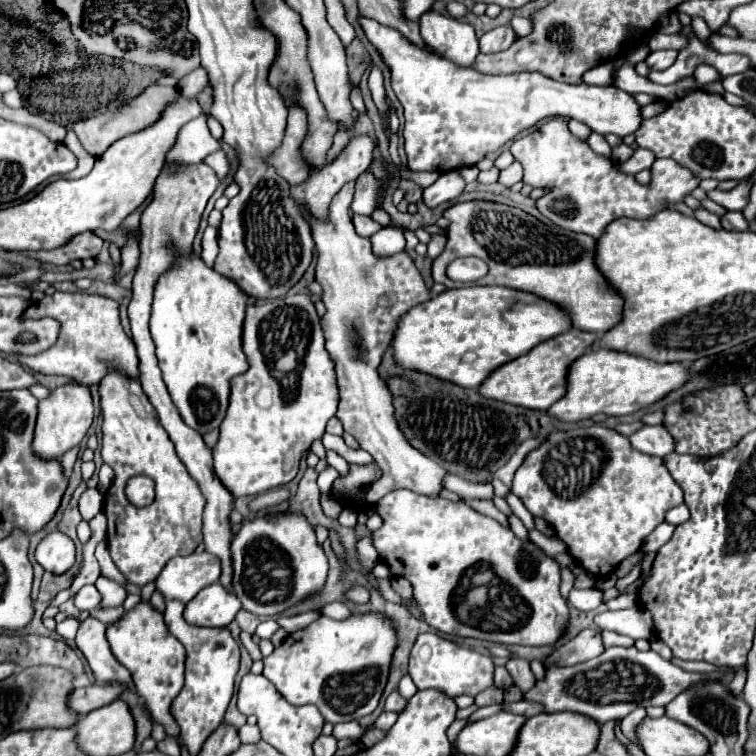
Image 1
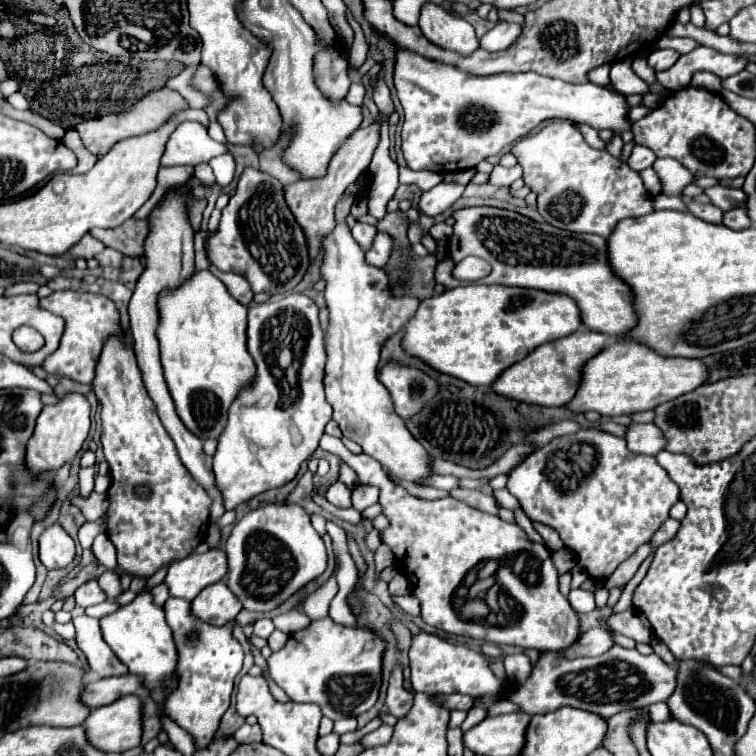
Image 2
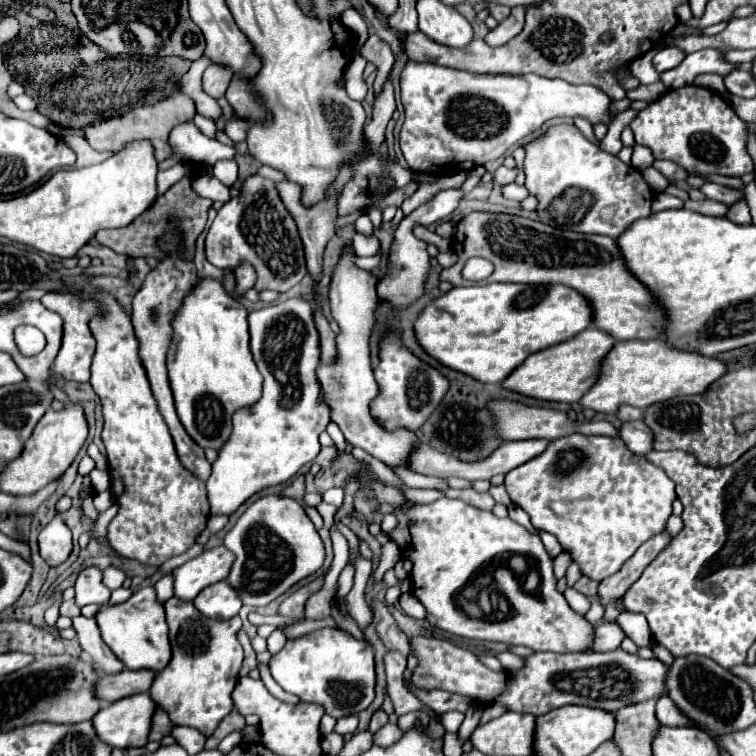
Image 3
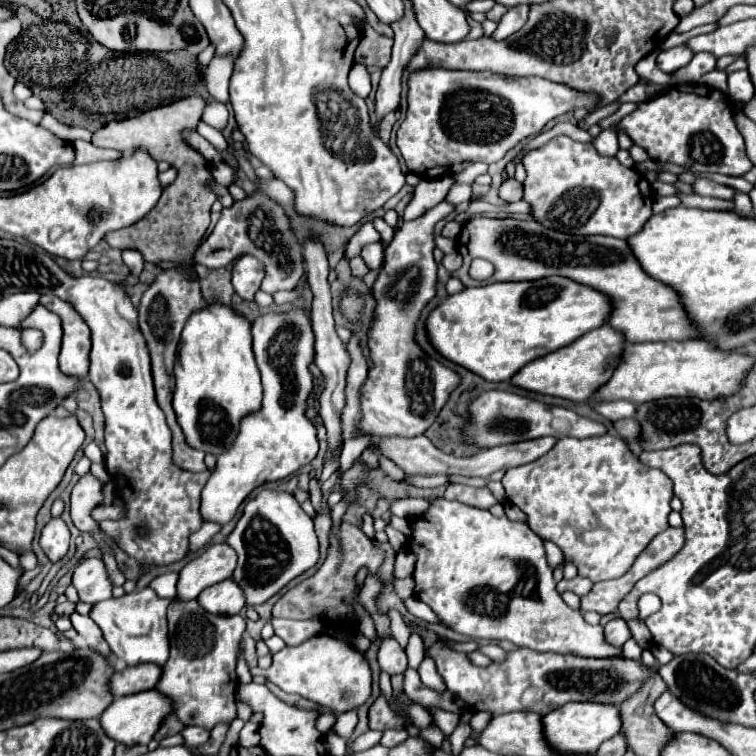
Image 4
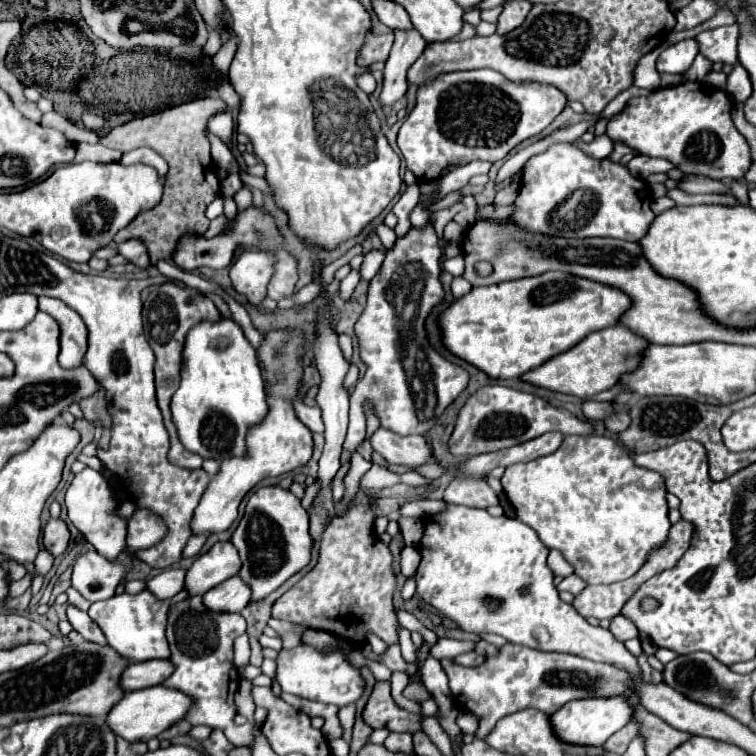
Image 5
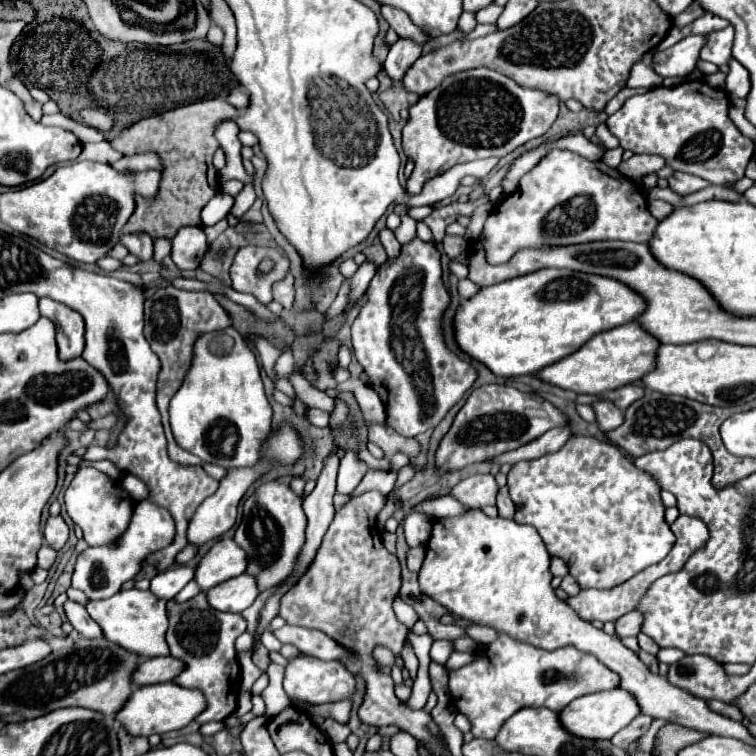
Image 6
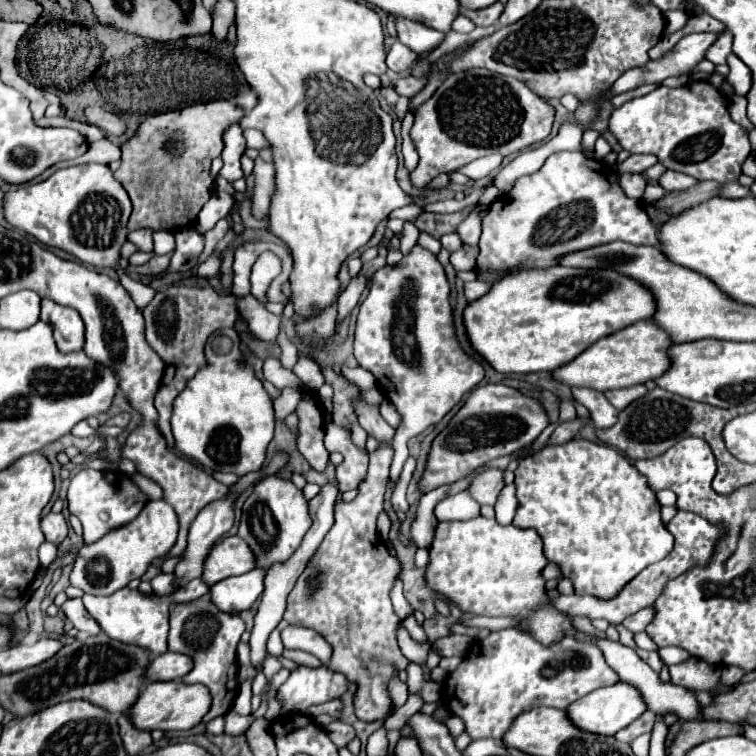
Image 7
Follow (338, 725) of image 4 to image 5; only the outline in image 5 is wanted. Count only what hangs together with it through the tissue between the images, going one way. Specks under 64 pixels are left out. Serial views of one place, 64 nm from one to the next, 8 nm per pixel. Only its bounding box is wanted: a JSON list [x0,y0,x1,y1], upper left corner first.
[338,704,356,742]

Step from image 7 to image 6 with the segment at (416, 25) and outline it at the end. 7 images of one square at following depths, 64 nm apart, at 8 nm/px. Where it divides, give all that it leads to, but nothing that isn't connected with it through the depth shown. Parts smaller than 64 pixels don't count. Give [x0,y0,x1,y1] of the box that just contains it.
[380,6,430,44]

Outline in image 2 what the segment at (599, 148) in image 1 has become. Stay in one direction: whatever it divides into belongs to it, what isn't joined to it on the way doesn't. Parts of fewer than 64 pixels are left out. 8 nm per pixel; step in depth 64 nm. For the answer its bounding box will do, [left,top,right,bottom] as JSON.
[578,124,606,150]

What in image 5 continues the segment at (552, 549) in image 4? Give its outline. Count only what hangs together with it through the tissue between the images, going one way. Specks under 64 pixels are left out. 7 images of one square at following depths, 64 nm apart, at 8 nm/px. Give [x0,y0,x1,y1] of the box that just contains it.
[548,550,574,576]

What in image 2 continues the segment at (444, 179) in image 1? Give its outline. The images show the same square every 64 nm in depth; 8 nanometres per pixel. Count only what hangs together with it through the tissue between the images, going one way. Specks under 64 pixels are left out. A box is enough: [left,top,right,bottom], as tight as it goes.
[420,182,464,216]

